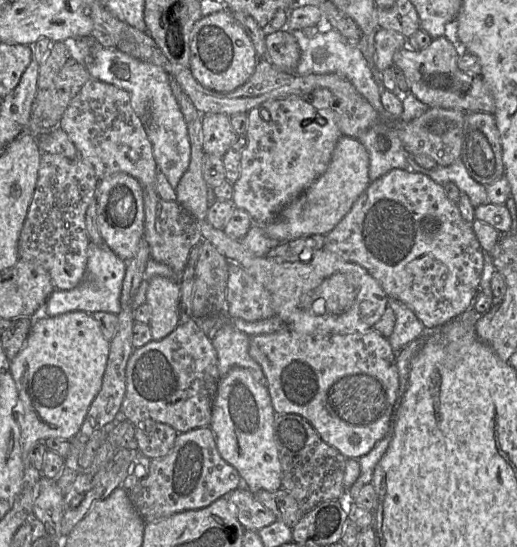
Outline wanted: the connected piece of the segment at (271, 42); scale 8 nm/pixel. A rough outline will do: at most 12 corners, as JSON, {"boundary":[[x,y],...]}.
{"boundary":[[287,30],[265,37],[268,59],[294,72],[301,50]]}

